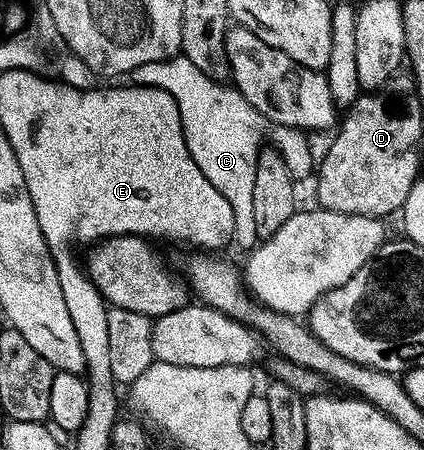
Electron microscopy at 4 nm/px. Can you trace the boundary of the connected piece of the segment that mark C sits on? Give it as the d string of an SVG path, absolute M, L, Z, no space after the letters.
M184 57L139 65L129 72L127 79L134 87L163 89L175 97L183 125L183 137L195 165L199 165L199 169L203 169L203 177L207 177L207 181L211 181L211 185L215 185L215 189L227 197L231 213L235 213L233 243L244 249L256 247L259 232L255 229L255 169L257 153L263 146L261 138L265 130L271 127L269 120L262 117L259 109L247 102L236 87L207 77L203 69L191 65L191 61Z

